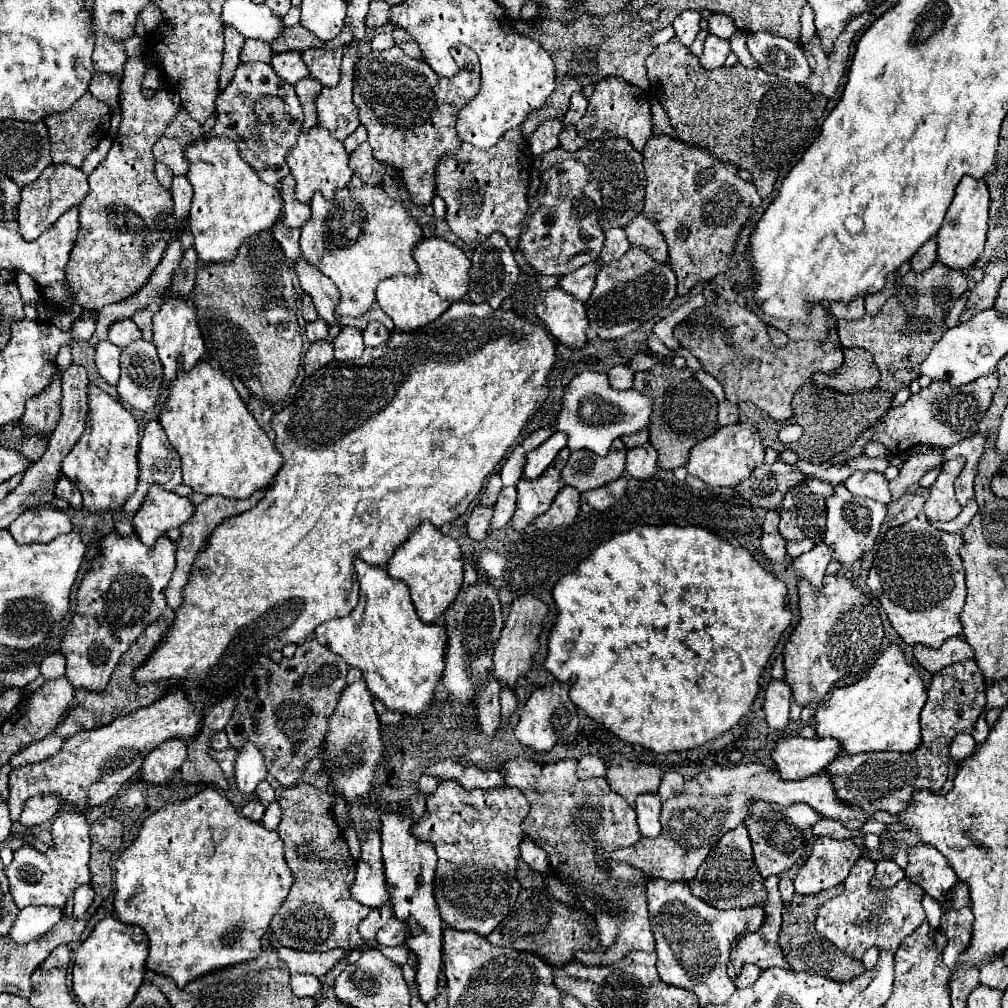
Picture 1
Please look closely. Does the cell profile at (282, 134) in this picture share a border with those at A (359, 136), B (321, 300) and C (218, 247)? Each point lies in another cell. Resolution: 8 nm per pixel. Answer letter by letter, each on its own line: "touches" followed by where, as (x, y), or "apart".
A: apart
B: apart
C: touches (245, 160)

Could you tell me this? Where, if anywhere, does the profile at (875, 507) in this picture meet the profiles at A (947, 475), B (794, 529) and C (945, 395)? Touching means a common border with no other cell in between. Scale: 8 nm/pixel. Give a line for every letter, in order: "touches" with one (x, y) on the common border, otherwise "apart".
A: apart
B: touches (825, 511)
C: apart

